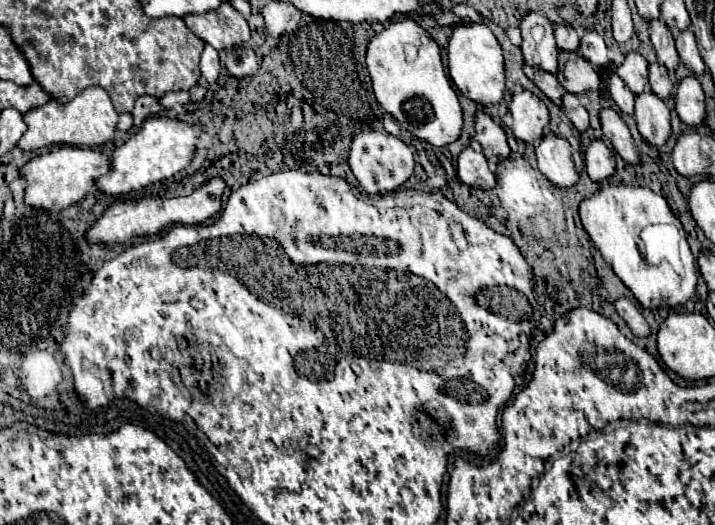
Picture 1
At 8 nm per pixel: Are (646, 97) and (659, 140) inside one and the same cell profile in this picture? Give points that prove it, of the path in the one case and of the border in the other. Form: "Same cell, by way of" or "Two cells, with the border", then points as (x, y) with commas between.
Same cell, by way of (659, 124)

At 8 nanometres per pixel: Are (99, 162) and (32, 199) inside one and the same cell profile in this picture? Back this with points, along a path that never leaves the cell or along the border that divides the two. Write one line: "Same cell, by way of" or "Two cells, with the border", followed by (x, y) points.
Same cell, by way of (75, 163)

